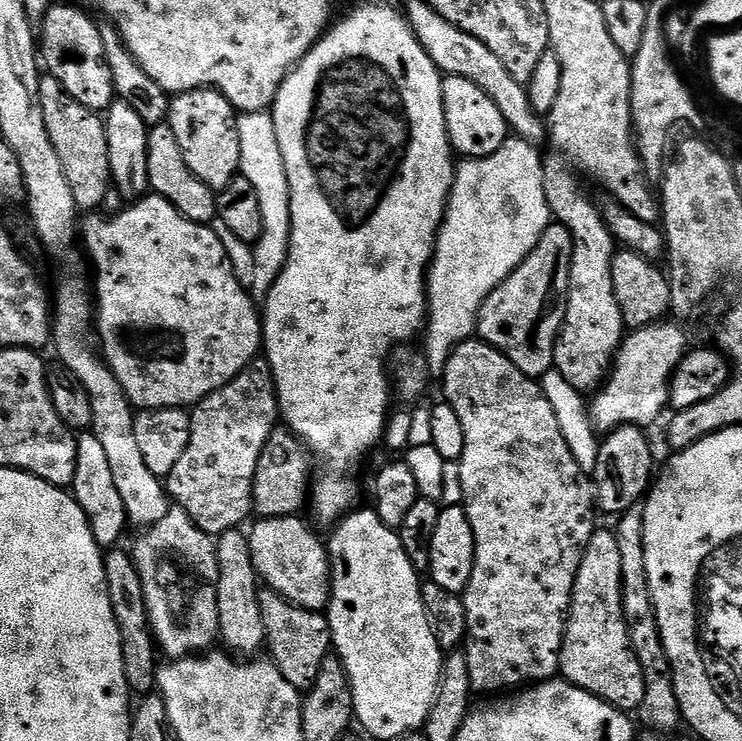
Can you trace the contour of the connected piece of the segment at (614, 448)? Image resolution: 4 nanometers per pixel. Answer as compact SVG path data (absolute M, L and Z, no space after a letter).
M625 426L615 428L600 440L596 469L590 475L601 513L623 514L645 499L653 483L654 472L652 476L652 444L644 432L647 431L640 426Z

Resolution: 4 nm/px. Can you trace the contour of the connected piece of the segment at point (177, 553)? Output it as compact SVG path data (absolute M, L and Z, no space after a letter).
M169 507L166 515L156 521L155 524L147 525L144 532L136 540L136 545L130 548L132 561L136 563L138 578L142 580L142 594L146 598L146 610L148 611L148 621L152 627L152 634L156 637L156 647L161 653L165 652L168 660L183 660L185 656L195 656L203 654L213 647L212 643L217 643L220 634L220 623L218 622L218 558L216 557L216 541L211 536L207 536L192 519L184 513L181 508Z

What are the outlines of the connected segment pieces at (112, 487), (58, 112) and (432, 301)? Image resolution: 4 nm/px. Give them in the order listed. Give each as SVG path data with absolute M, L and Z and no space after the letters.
M91 431L76 436L76 465L70 491L76 497L82 514L86 514L90 530L100 544L101 549L112 550L124 536L124 528L129 527L126 506L122 506L122 494L118 494L118 485L110 474L110 461L106 459L106 450Z
M47 74L40 77L40 101L42 114L46 118L46 134L50 134L50 142L54 142L58 162L62 162L76 207L81 213L88 212L84 214L95 213L103 206L106 190L114 186L110 170L110 146L106 146L105 117L70 98L62 82Z
M510 138L494 154L477 160L464 158L456 165L456 177L448 196L448 209L436 238L436 250L428 270L428 318L422 351L429 358L447 358L463 340L473 339L480 308L494 289L527 258L550 223L544 189L544 160L537 145Z

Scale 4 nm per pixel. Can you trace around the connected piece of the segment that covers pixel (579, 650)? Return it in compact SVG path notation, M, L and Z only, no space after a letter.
M615 531L592 533L572 591L564 645L560 648L559 675L620 712L635 713L646 698L642 666L630 646L622 600L622 557Z

